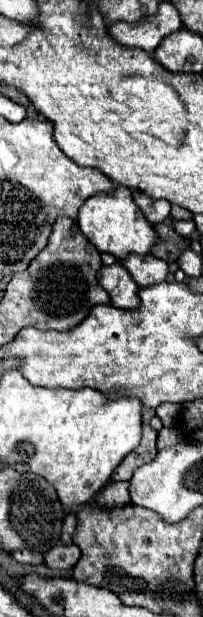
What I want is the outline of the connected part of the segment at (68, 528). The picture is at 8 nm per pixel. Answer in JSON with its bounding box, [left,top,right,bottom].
[61,514,77,544]

